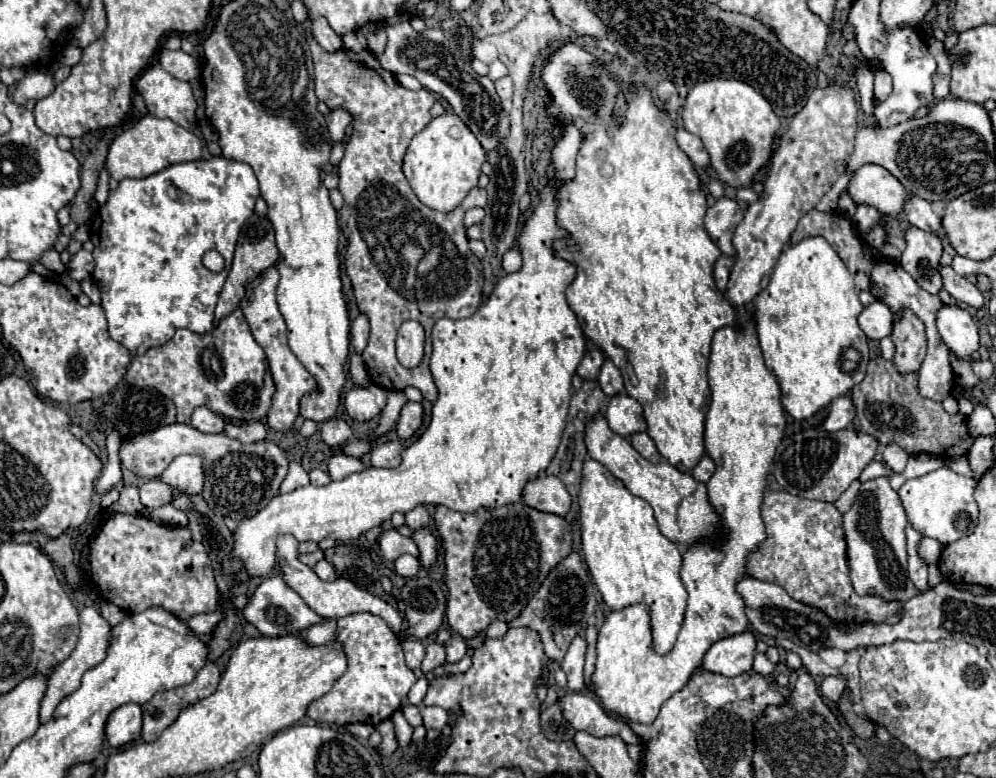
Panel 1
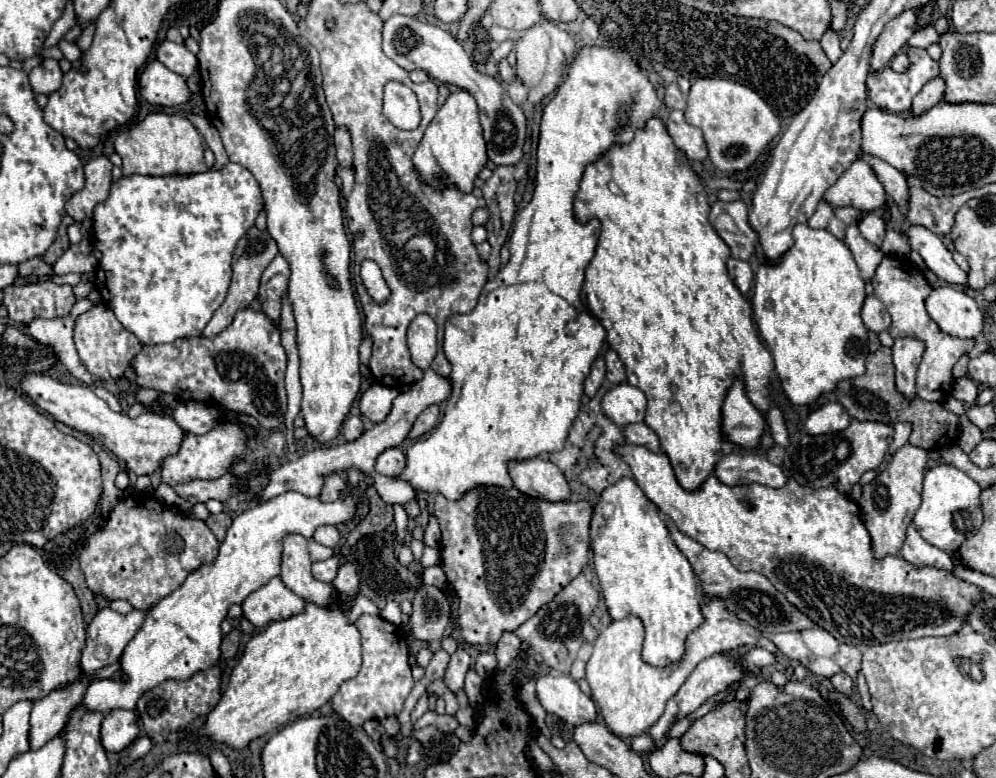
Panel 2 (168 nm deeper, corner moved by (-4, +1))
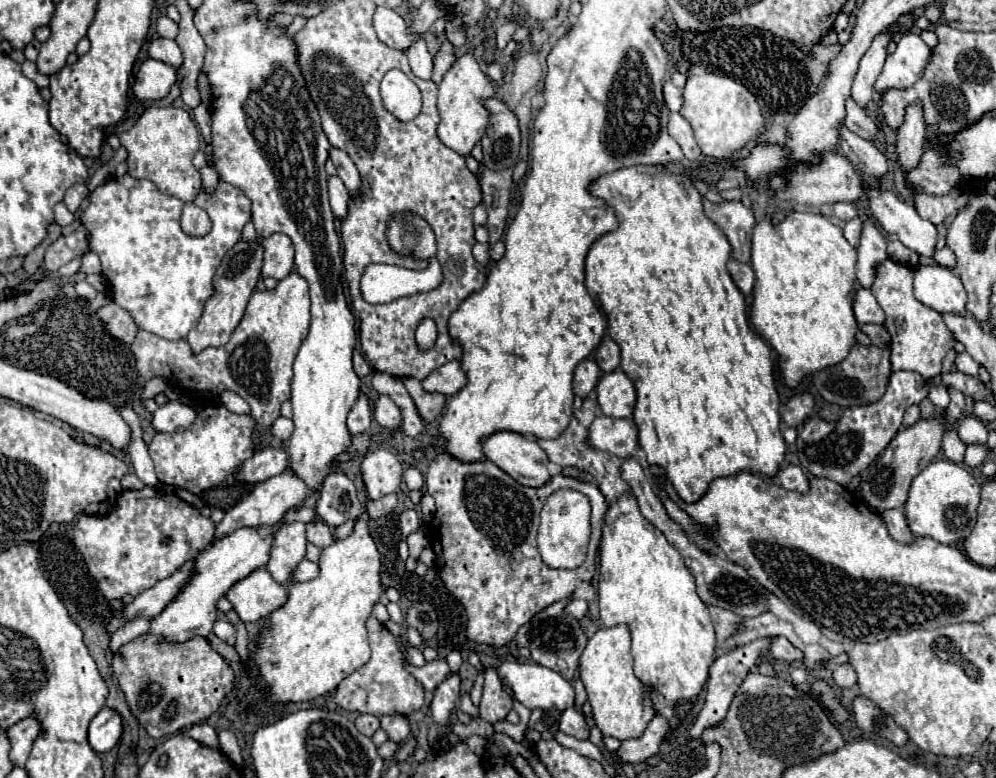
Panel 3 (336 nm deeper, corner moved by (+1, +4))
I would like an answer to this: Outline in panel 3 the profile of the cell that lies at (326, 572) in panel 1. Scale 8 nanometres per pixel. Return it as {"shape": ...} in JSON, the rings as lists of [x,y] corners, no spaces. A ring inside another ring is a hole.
{"shape":[[[303,559],[297,565],[291,581],[311,581],[311,579],[315,579],[315,575],[319,575],[319,565],[313,563],[313,561],[309,561],[309,559]]]}

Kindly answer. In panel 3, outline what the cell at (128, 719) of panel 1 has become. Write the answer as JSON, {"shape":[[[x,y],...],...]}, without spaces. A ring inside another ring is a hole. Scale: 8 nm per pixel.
{"shape":[[[103,707],[91,721],[89,725],[89,745],[97,753],[111,751],[123,735],[123,723],[117,711]]]}

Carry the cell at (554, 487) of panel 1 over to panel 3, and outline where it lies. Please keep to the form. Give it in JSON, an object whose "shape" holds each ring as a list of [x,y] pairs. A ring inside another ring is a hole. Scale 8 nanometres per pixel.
{"shape":[[[501,431],[501,433],[493,433],[491,437],[483,439],[483,449],[485,449],[487,459],[491,459],[501,471],[511,475],[523,487],[543,487],[543,483],[547,483],[547,479],[551,479],[551,475],[547,471],[547,463],[549,463],[547,453],[531,437]]]}

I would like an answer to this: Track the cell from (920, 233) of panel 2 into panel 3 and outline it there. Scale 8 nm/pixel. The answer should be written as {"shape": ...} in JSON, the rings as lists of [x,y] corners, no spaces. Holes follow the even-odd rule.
{"shape":[[[865,185],[869,193],[869,207],[879,225],[895,235],[905,247],[913,249],[921,257],[933,257],[937,251],[935,225],[915,211],[909,201],[899,199],[891,191],[875,191]]]}

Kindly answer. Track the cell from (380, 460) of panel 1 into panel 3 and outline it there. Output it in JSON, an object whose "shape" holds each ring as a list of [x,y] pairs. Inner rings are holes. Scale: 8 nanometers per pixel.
{"shape":[[[375,449],[365,455],[365,459],[361,463],[361,475],[363,475],[365,487],[369,491],[369,497],[381,499],[381,497],[397,491],[397,487],[401,483],[403,467],[391,451]]]}

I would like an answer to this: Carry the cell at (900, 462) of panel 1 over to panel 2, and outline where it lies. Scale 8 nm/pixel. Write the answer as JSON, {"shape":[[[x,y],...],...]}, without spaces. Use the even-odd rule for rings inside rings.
{"shape":[[[896,422],[894,424],[894,442],[890,446],[890,454],[894,454],[900,446],[908,444],[908,438],[910,438],[910,432],[912,432],[912,424],[910,422]]]}

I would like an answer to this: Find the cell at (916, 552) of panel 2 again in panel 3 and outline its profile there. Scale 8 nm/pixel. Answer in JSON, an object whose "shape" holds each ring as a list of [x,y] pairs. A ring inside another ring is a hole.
{"shape":[[[889,509],[881,517],[883,517],[883,521],[885,521],[887,529],[889,529],[889,535],[895,541],[899,541],[899,543],[913,543],[915,541],[913,533],[911,533],[911,529],[909,529],[909,525],[905,521],[903,509]]]}

